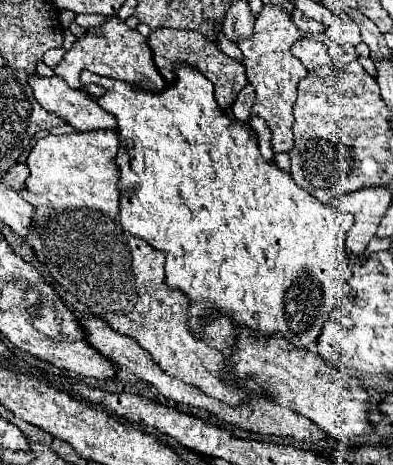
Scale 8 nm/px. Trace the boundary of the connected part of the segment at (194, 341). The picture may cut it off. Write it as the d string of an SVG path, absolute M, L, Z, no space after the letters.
M105 129L105 131L85 131L85 133L79 133L79 131L73 131L73 133L69 133L69 135L53 135L53 133L49 133L47 137L43 137L43 139L39 139L35 145L33 145L33 149L31 149L31 153L29 153L29 157L27 157L27 165L29 165L29 171L31 171L31 175L27 177L27 189L25 191L21 191L21 195L35 207L35 215L33 215L33 231L29 233L29 237L27 237L27 243L33 247L33 251L35 251L35 255L37 255L37 259L45 265L45 269L47 269L47 273L53 277L53 281L55 283L59 283L59 285L63 285L71 295L75 295L91 313L95 313L95 315L101 315L103 319L107 319L109 321L109 325L115 329L115 331L119 331L119 333L125 333L125 335L131 335L131 337L135 337L137 341L139 341L139 345L143 347L143 349L147 349L151 355L153 355L153 359L159 363L159 367L163 369L163 371L167 371L171 377L177 377L177 379L181 379L181 381L185 381L185 383L191 383L191 385L195 385L195 387L199 387L201 391L205 391L207 395L211 395L211 397L215 397L215 399L219 399L219 401L225 401L225 403L229 403L229 405L239 405L239 403L243 403L243 399L245 399L245 395L247 393L263 393L263 395L267 395L259 385L255 385L251 379L247 379L247 381L241 381L239 385L243 387L243 391L241 389L235 389L235 387L227 387L227 385L223 385L221 383L221 379L227 379L227 381L235 381L229 373L225 373L223 371L223 361L231 355L231 347L233 347L233 343L235 343L235 331L233 331L233 323L227 319L227 315L225 313L221 313L221 311L213 311L213 313L209 313L209 315L205 315L205 319L203 319L203 331L201 331L201 335L193 335L191 331L189 331L189 325L187 325L187 315L189 315L189 297L187 295L183 295L183 291L177 291L177 289L169 289L167 287L167 283L165 283L165 275L163 275L163 267L165 267L165 253L163 251L157 251L157 249L153 249L153 247L149 247L149 243L145 243L145 241L141 241L141 239L137 239L137 237L133 237L133 235L129 235L127 231L123 231L123 227L121 227L121 223L119 223L119 196L121 195L119 189L119 171L117 170L117 166L115 164L115 157L117 157L117 151L120 148L120 140L119 135L115 131L111 131L111 129Z

